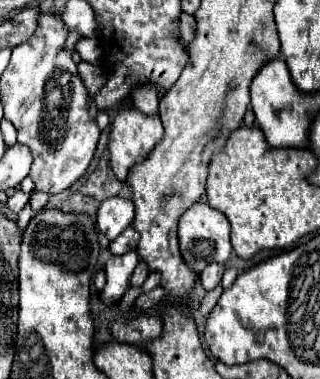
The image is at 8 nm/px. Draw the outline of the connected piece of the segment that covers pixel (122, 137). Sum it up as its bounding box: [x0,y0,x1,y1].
[110,108,164,182]

